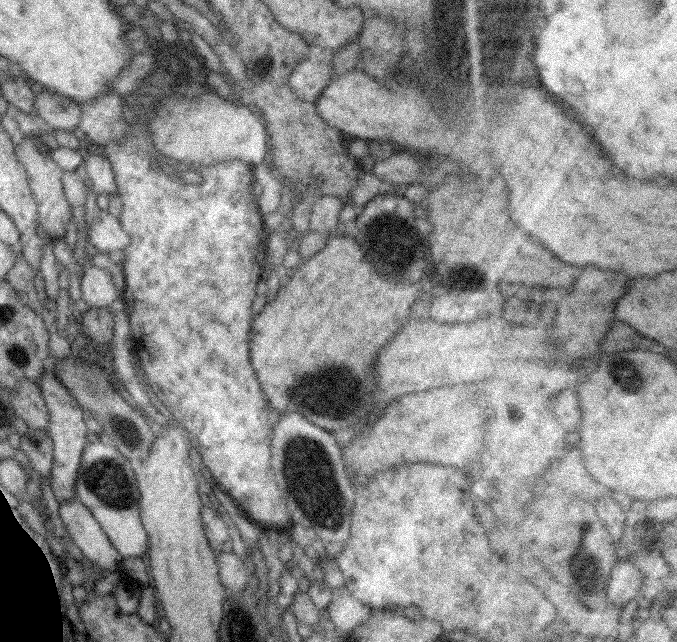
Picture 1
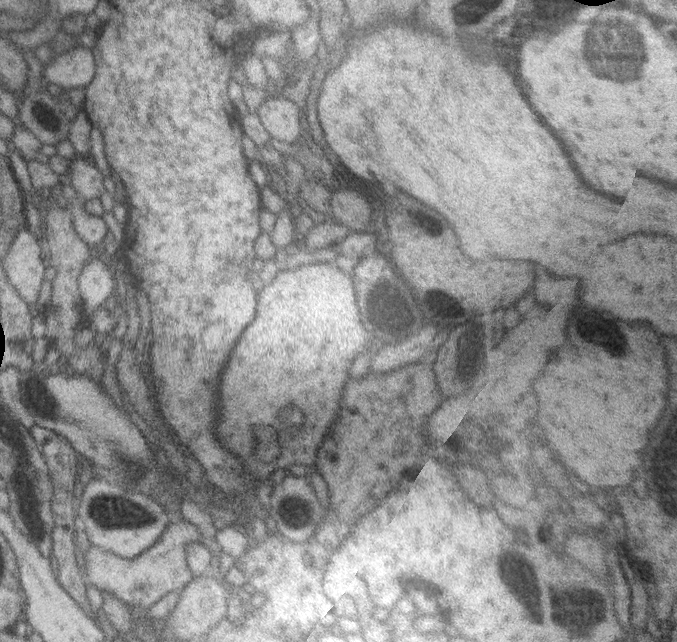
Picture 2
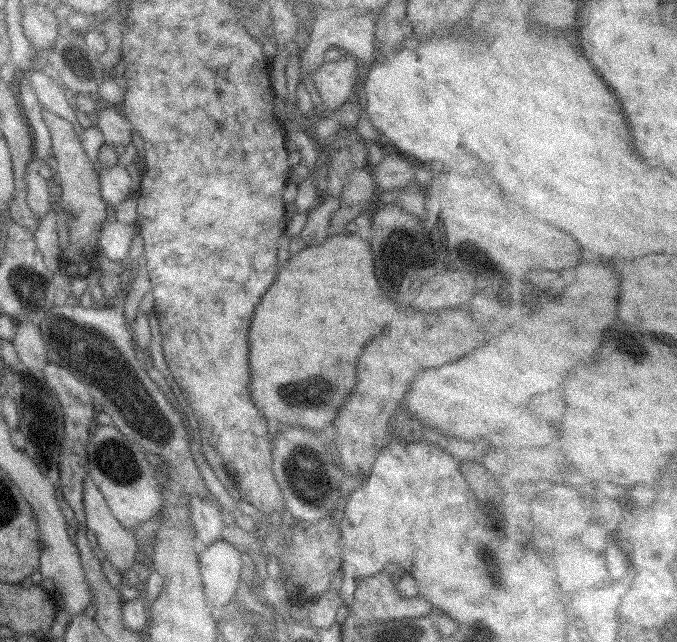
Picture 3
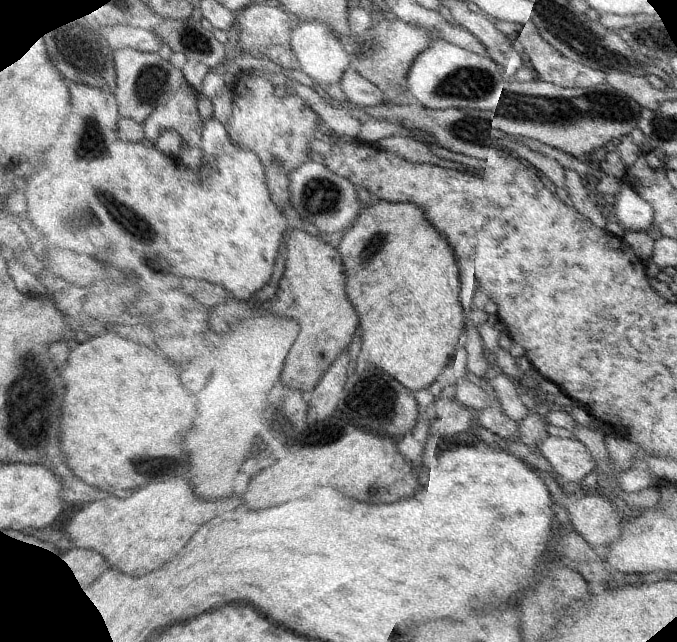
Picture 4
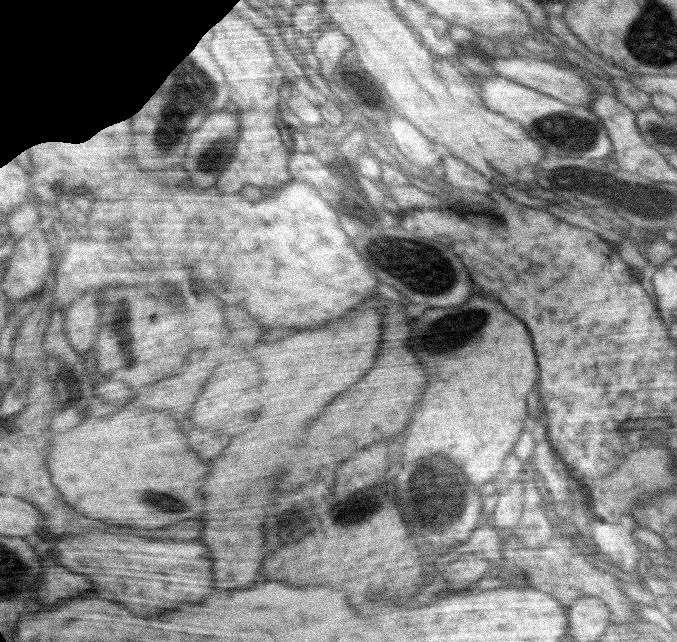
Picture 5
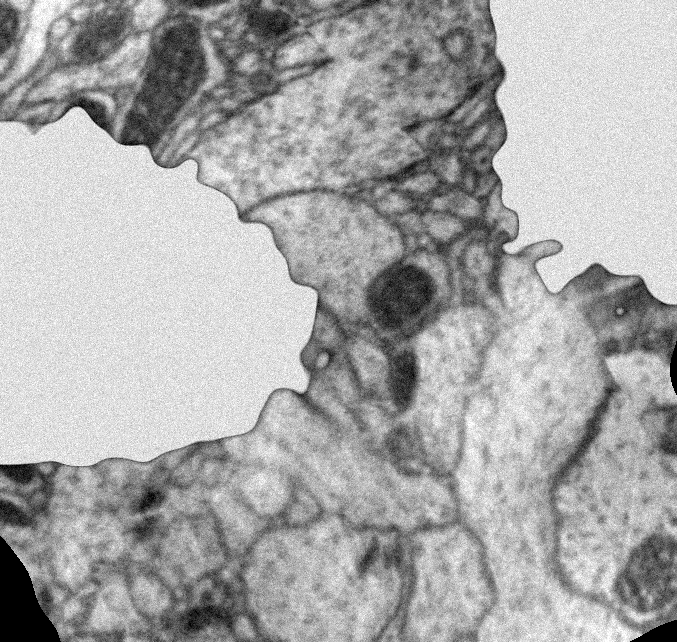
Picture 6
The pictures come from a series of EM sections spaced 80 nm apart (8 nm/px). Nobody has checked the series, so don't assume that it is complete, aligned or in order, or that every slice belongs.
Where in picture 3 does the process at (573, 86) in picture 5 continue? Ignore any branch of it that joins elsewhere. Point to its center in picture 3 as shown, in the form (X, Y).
(118, 547)

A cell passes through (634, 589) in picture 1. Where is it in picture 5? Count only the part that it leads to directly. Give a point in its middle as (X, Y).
(80, 320)

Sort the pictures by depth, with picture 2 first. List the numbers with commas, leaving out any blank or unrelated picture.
2, 4, 3, 6, 5, 1

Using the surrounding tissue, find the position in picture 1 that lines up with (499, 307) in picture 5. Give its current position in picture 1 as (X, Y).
(262, 394)

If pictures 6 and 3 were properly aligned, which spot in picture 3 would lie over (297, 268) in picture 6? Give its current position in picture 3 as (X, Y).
(333, 346)

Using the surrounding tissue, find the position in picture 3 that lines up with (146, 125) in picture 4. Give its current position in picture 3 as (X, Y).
(419, 612)

